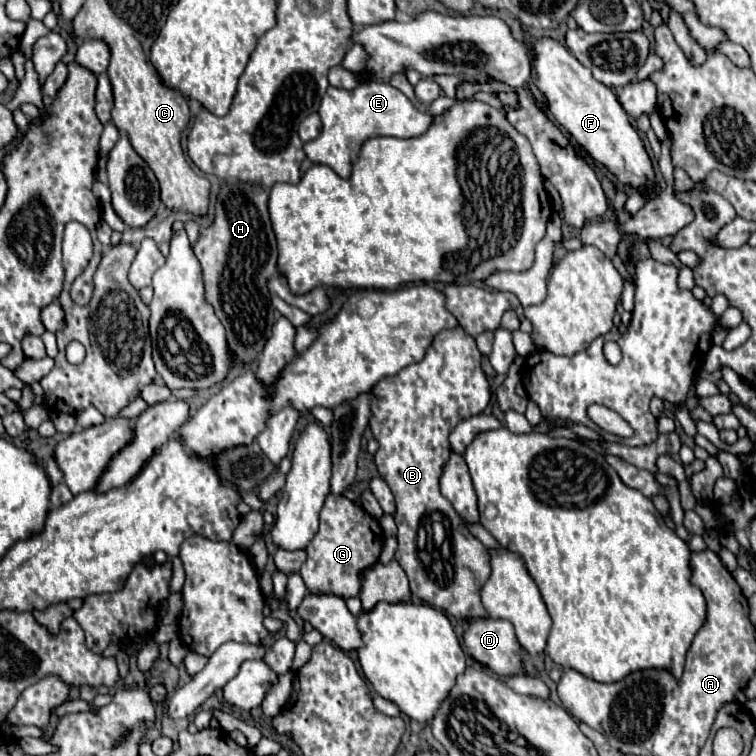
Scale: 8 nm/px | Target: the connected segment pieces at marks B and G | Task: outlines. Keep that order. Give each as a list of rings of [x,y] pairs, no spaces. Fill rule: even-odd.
[[[462,325],[454,329],[444,329],[434,337],[422,361],[404,367],[400,373],[392,377],[384,377],[372,389],[372,403],[370,403],[372,407],[370,429],[380,445],[376,451],[376,467],[396,499],[396,515],[394,515],[398,525],[396,559],[400,561],[402,569],[410,579],[412,593],[420,601],[456,619],[488,617],[480,601],[480,589],[488,579],[488,557],[484,557],[484,549],[480,541],[466,531],[460,515],[454,511],[452,503],[440,493],[438,487],[440,469],[444,467],[444,461],[450,455],[450,445],[448,445],[450,431],[460,421],[482,413],[492,397],[486,375],[480,369],[480,357],[482,355],[476,347],[474,337],[468,335]]]
[[[328,495],[320,513],[320,531],[306,547],[306,563],[300,577],[310,595],[336,595],[342,599],[360,593],[360,569],[374,565],[380,557],[384,533],[374,517],[346,497]]]

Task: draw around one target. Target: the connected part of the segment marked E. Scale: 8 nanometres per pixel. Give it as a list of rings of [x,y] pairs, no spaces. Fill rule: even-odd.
[[[362,81],[354,95],[352,91],[330,87],[322,99],[320,105],[320,119],[322,119],[322,133],[314,141],[304,143],[304,151],[312,163],[322,163],[334,169],[340,177],[348,177],[352,171],[352,165],[358,159],[360,145],[378,135],[386,137],[420,137],[428,131],[428,127],[434,123],[434,115],[422,113],[416,109],[416,105],[396,87],[390,83],[376,83],[376,81]]]

